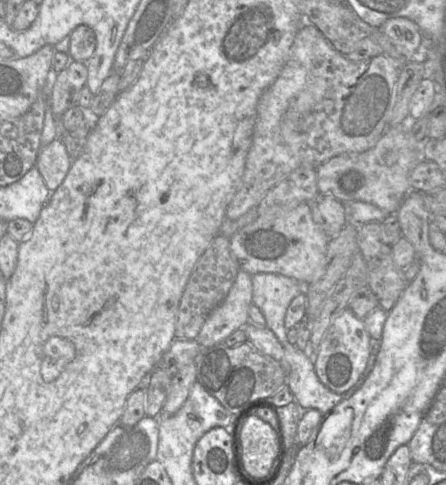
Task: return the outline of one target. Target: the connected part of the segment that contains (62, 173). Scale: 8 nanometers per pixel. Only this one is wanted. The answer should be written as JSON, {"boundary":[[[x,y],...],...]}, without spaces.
{"boundary":[[[55,139],[47,146],[41,148],[36,167],[43,176],[50,192],[56,191],[66,178],[72,160],[65,145],[60,139]]]}

